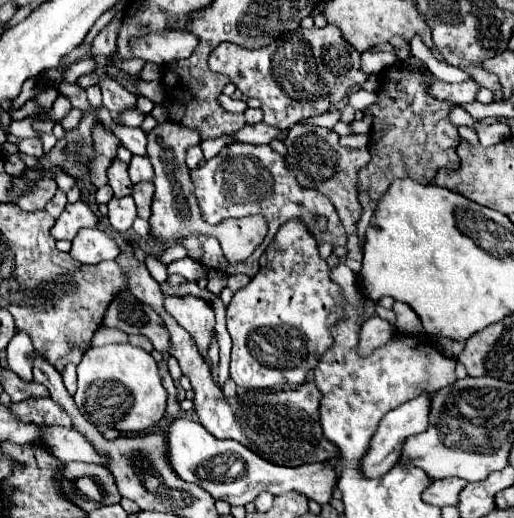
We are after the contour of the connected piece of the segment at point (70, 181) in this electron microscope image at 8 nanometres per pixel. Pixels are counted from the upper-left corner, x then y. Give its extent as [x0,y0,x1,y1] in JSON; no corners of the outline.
[55,169,77,193]

